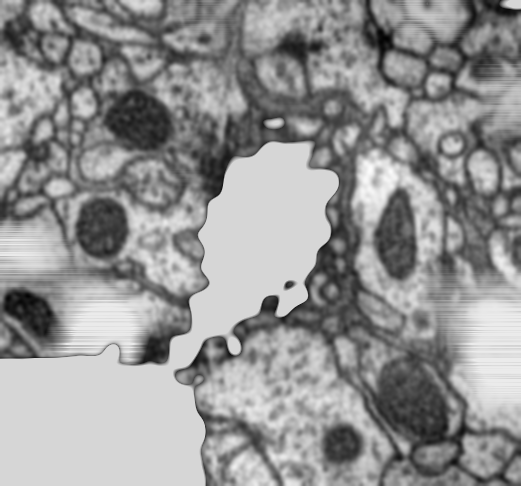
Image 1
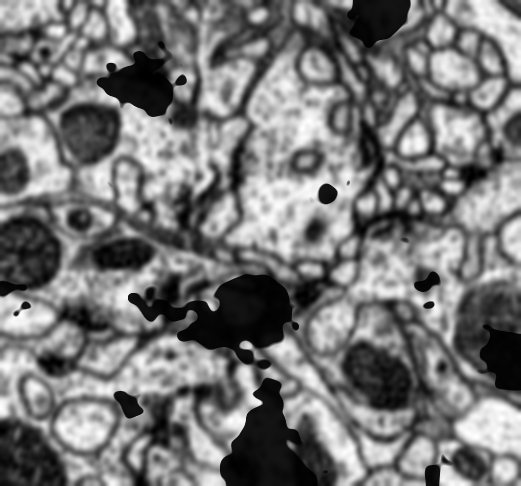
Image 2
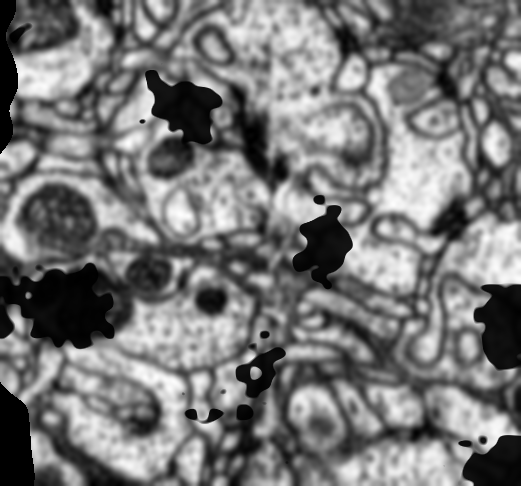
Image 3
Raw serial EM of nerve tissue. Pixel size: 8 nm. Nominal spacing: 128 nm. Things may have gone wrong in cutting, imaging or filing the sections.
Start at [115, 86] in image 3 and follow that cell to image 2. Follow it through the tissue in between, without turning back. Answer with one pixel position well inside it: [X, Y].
[50, 51]

